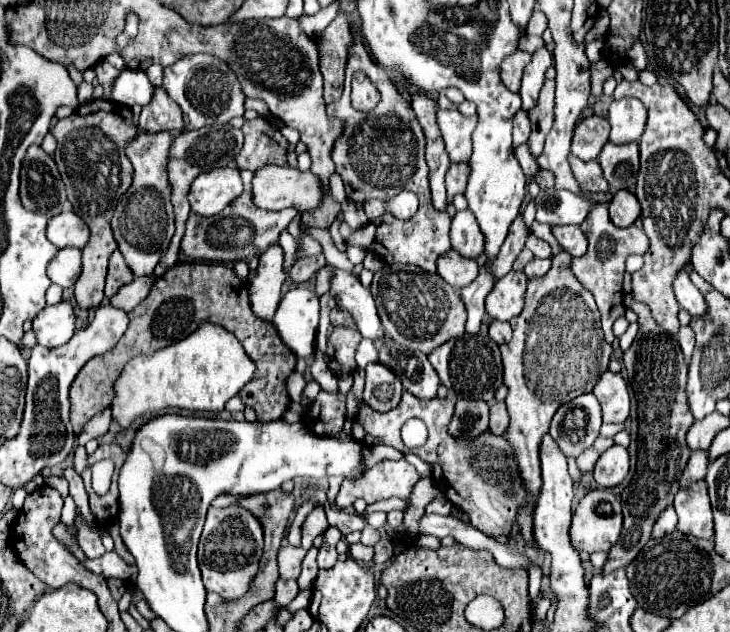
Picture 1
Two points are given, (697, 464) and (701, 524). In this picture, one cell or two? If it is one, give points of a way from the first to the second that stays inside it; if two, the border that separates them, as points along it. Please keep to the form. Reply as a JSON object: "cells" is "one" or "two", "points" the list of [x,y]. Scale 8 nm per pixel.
{"cells":"two","points":[[680,488],[691,487],[691,485],[694,485],[697,481],[699,481]]}

